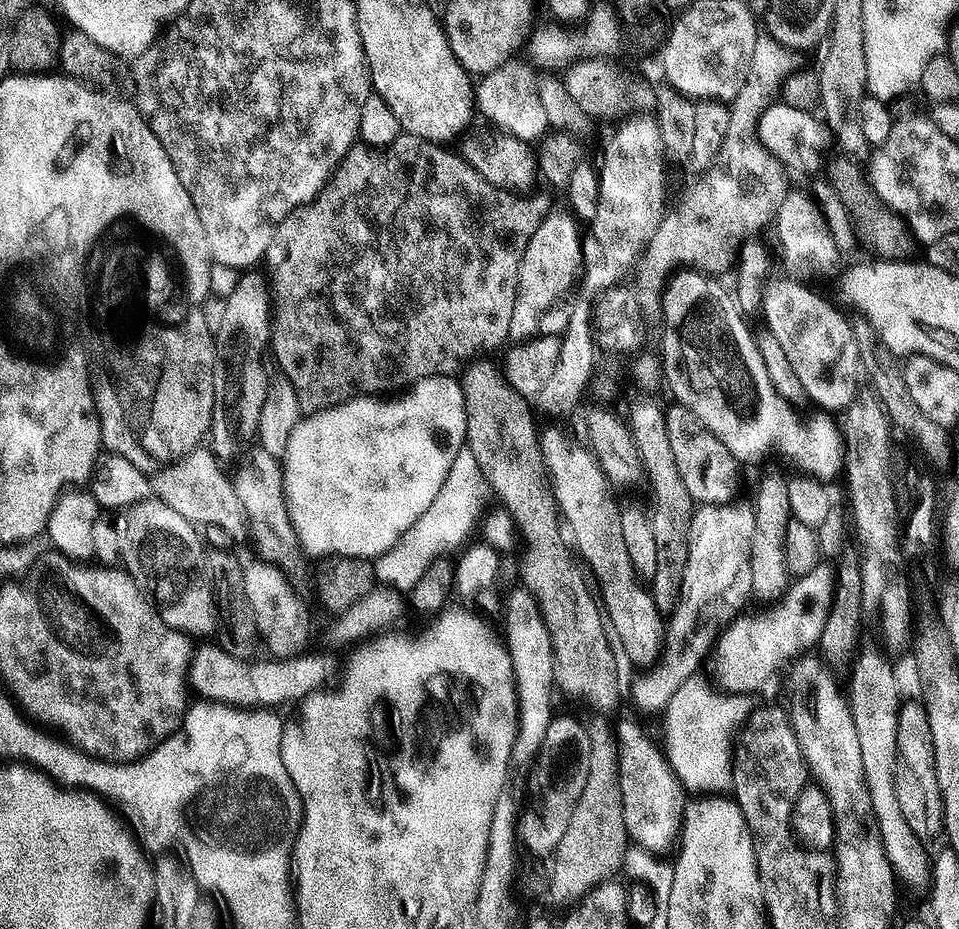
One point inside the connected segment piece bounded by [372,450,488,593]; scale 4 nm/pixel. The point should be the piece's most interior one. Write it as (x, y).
(451, 517)

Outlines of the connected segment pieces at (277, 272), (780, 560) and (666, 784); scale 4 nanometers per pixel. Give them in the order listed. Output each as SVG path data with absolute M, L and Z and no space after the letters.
M399 134L383 146L357 142L339 157L340 165L333 172L331 169L315 198L275 225L266 249L266 262L268 260L268 268L272 271L270 296L276 303L272 316L270 350L276 353L279 371L287 378L288 385L295 390L296 397L305 409L319 410L325 407L327 400L324 399L327 396L351 398L357 394L392 394L421 380L423 376L451 376L461 371L460 362L463 359L466 362L473 359L471 353L474 348L481 347L486 352L492 352L495 348L505 347L504 340L509 337L508 322L512 312L510 289L528 239L544 219L546 207L540 200L527 200L524 194L496 188L478 175L463 156L455 151L447 152L444 148L447 147L407 134Z
M768 476L756 488L756 504L754 503L756 514L756 525L754 534L750 542L750 592L753 597L757 596L760 600L779 601L785 595L788 588L788 571L784 560L784 539L780 536L780 527L788 524L789 513L789 488L785 477Z
M643 738L625 743L617 755L617 789L620 798L620 813L623 818L625 835L632 838L637 847L655 856L662 856L679 837L682 824L683 807L686 803L682 786L676 779L672 768L667 764L664 754L656 747L650 749L648 741Z

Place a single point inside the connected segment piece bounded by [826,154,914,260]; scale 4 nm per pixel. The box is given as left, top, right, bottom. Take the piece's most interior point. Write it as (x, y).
(882, 230)

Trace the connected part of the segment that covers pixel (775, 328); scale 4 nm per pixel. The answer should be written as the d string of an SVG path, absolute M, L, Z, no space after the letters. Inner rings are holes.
M769 279L764 285L764 295L760 297L760 308L764 312L764 320L768 323L768 332L776 339L780 352L784 355L787 367L793 370L804 387L806 397L813 400L825 413L843 413L848 405L855 399L851 386L852 374L858 370L858 359L854 338L852 337L852 325L849 317L844 317L838 309L828 301L823 300L814 292L810 292L805 283L792 280Z

